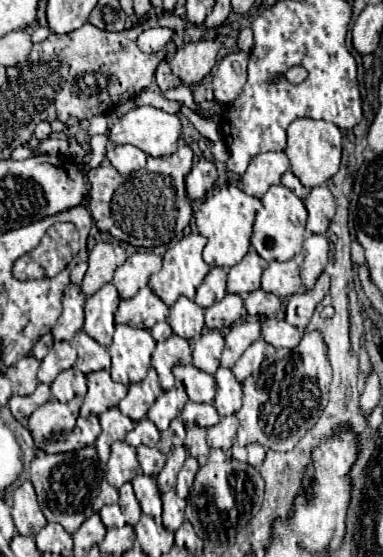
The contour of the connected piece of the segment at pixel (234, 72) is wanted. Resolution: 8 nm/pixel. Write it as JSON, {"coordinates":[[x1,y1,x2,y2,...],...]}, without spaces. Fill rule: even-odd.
{"coordinates":[[243,51,229,53,219,61,213,73,215,101,227,105,241,95,243,85,247,81,247,61,249,61,249,55]]}

